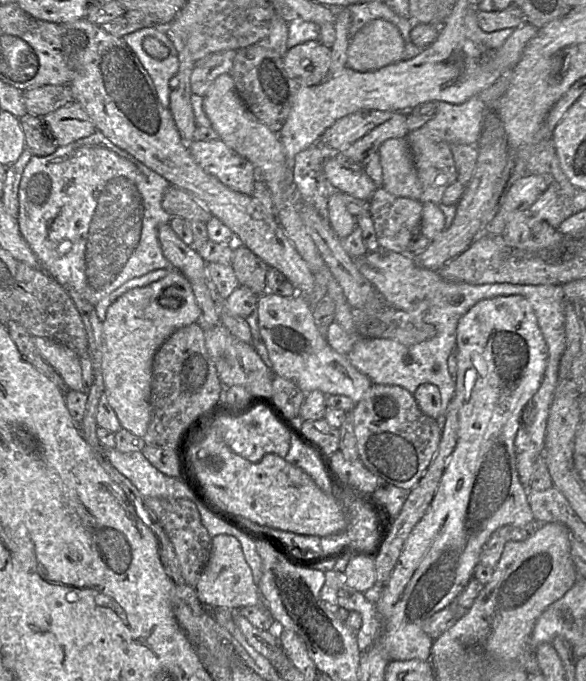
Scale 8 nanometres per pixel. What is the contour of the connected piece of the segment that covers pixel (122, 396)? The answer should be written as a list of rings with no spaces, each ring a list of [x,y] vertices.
[[[170,267],[168,274],[147,286],[130,289],[109,306],[102,321],[104,350],[102,374],[104,394],[122,428],[143,437],[150,421],[150,390],[153,358],[162,343],[176,330],[197,322],[199,308],[190,281],[179,270]]]

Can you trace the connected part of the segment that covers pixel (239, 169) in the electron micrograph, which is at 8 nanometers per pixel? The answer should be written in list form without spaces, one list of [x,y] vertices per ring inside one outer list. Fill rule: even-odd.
[[[221,139],[193,140],[188,149],[196,163],[230,189],[252,195],[255,168],[246,158],[228,147]]]

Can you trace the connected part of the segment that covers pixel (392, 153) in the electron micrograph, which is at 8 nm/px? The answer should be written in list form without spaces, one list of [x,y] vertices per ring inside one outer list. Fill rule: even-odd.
[[[406,138],[386,140],[377,153],[383,170],[382,187],[395,196],[419,201],[422,185]]]

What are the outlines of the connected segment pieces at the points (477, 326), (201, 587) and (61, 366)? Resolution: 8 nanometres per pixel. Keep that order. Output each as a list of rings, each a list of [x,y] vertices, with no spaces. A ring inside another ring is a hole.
[[[521,295],[497,296],[494,298],[483,299],[476,303],[462,318],[457,325],[457,375],[455,399],[458,408],[458,441],[456,447],[448,461],[441,480],[439,482],[433,500],[423,518],[417,523],[408,536],[398,561],[390,575],[389,580],[384,586],[384,590],[379,601],[376,603],[377,610],[382,619],[382,634],[379,642],[386,647],[386,652],[392,660],[411,660],[419,659],[430,661],[433,639],[424,632],[423,624],[436,612],[447,607],[459,593],[464,589],[469,580],[473,577],[474,569],[480,561],[480,554],[491,535],[499,528],[512,525],[531,533],[536,529],[536,523],[529,504],[529,490],[520,481],[517,470],[517,455],[515,449],[515,439],[522,426],[522,414],[526,405],[531,401],[538,391],[548,358],[548,349],[544,338],[539,329],[536,316],[530,302]]]
[[[219,534],[211,540],[210,557],[194,587],[197,598],[204,608],[239,610],[262,601],[259,588],[247,564],[239,541],[230,535]]]
[[[33,336],[42,358],[60,375],[68,390],[87,393],[82,379],[79,356],[68,346],[44,337]]]

